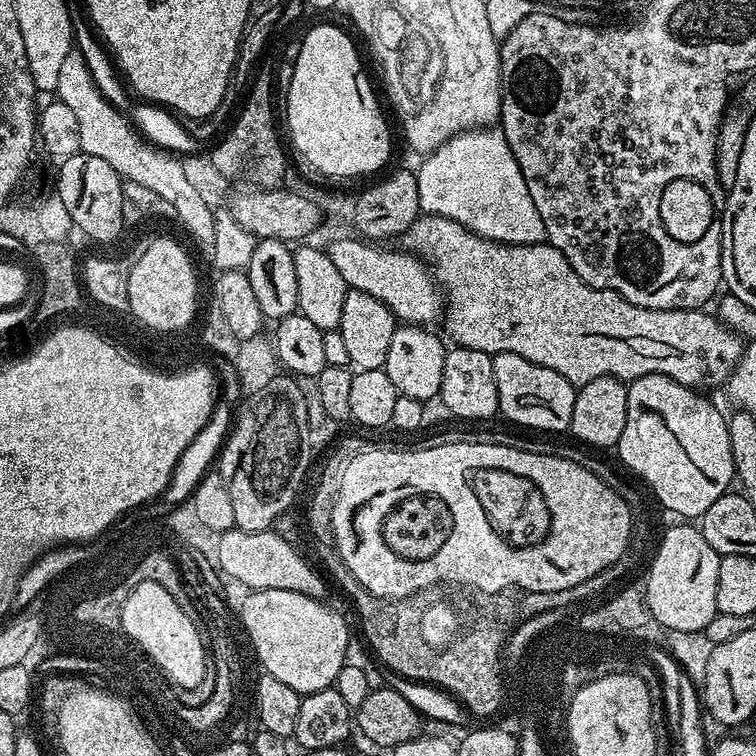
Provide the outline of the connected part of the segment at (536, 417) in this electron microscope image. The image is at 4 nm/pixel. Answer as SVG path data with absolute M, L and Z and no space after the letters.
M497 352L492 361L500 412L505 416L505 421L516 426L536 427L538 430L561 434L571 429L577 389L566 382L562 374L554 374L554 370L546 370L546 366L526 362L526 358L513 352Z

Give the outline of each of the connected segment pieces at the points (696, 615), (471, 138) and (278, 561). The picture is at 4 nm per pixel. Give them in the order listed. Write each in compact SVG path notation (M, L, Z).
M676 522L664 532L656 557L646 574L650 610L662 626L672 631L703 632L714 618L718 594L718 566L721 555L706 542L699 527L688 522Z
M492 126L460 132L433 152L427 153L421 160L424 161L421 162L420 168L415 169L421 213L445 216L466 226L482 238L497 240L503 244L545 243L542 214L538 214L538 206L534 206L534 198L530 198L530 190L526 190L526 178L522 178L522 170L503 132Z
M235 528L221 533L217 537L216 556L214 555L221 573L230 576L251 591L294 590L295 593L306 594L307 597L323 599L326 596L323 578L284 537L275 532L250 532Z

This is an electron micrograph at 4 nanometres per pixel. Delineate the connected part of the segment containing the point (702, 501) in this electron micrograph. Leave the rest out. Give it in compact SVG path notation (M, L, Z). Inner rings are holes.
M646 374L642 378L631 381L628 384L628 401L626 402L626 426L622 430L622 438L618 445L618 453L620 452L620 460L633 472L636 476L641 476L646 483L652 487L652 492L656 495L656 500L668 512L673 512L676 518L699 518L706 514L706 510L710 510L710 506L714 506L714 502L718 502L718 498L722 498L725 492L733 487L736 480L736 467L734 466L734 454L730 450L730 434L728 433L728 422L725 413L720 413L706 397L700 396L697 389L687 388L685 384L674 382L669 376L662 374Z

